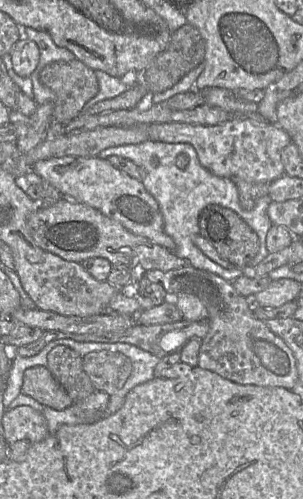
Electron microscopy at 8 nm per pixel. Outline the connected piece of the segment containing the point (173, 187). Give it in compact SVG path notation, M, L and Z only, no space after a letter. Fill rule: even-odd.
M147 140L138 144L109 147L99 152L97 156L106 159L112 155L129 159L142 169L141 182L160 206L164 220L164 231L176 244L174 253L177 257L186 259L190 266L216 274L229 282L232 282L247 271L247 269L239 268L224 269L203 254L194 244L193 239L195 235L200 234L199 215L210 204L217 204L233 210L257 234L260 243L259 251L248 267L254 268L253 266L257 266L268 256L266 238L269 229L273 225L267 214L268 206L272 202L270 196L261 197L251 210L243 209L239 200L238 189L234 182L229 178L219 177L203 167L195 148L191 144ZM181 153L189 157L189 163L185 169L179 169L175 165L175 159Z

